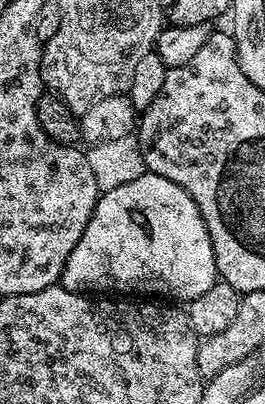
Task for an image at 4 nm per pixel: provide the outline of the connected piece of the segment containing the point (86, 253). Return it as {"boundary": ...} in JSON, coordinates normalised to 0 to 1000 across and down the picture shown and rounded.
{"boundary":[[[547,426],[521,446],[491,446],[491,455],[445,455],[445,465],[389,473],[362,493],[340,554],[325,554],[309,594],[279,604],[279,624],[264,624],[249,644],[223,705],[283,728],[404,723],[423,733],[600,733],[664,752],[706,752],[762,733],[762,723],[785,720],[819,693],[808,614],[762,525],[747,525],[747,505],[732,505],[657,446]]]}

